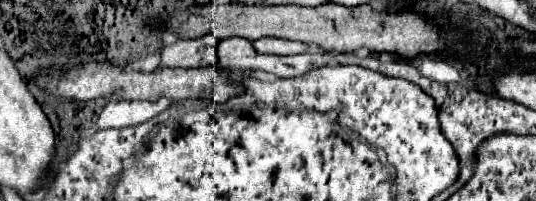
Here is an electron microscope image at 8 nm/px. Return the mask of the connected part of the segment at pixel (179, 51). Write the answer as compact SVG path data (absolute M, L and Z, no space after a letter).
M214 36L186 38L176 40L162 48L162 60L158 68L202 68L216 64L216 46Z

